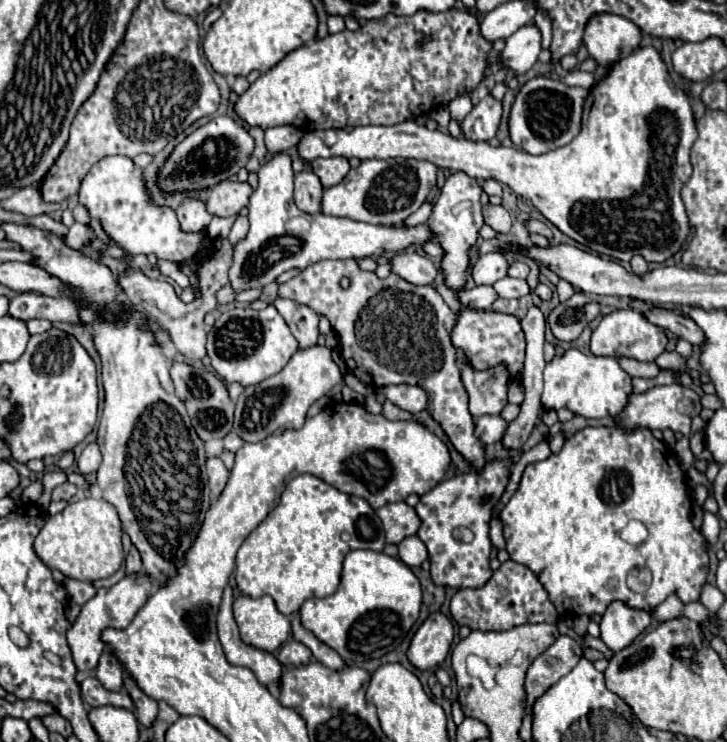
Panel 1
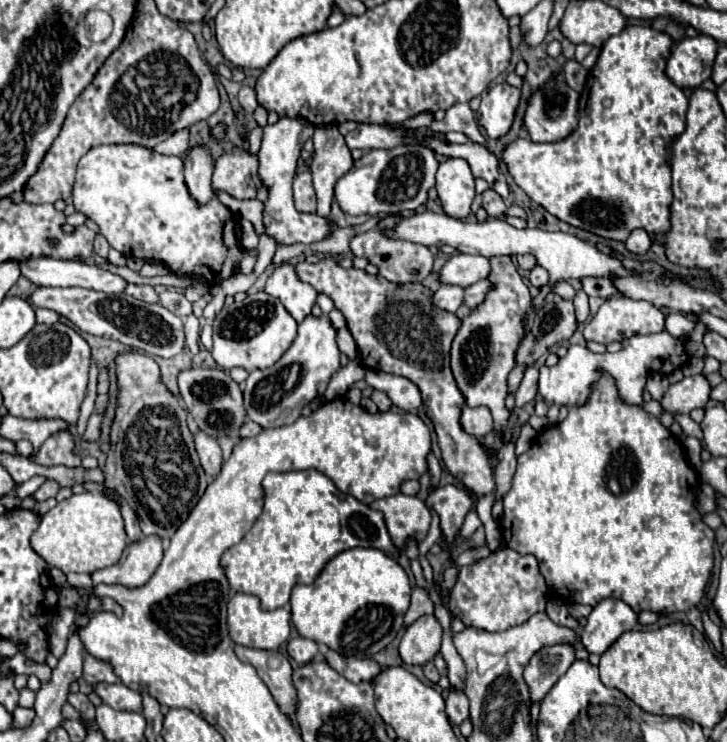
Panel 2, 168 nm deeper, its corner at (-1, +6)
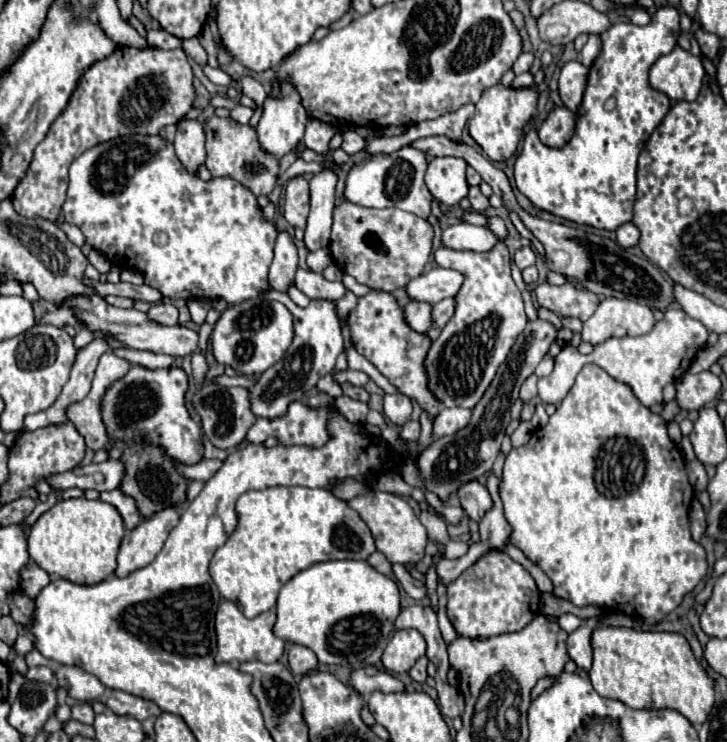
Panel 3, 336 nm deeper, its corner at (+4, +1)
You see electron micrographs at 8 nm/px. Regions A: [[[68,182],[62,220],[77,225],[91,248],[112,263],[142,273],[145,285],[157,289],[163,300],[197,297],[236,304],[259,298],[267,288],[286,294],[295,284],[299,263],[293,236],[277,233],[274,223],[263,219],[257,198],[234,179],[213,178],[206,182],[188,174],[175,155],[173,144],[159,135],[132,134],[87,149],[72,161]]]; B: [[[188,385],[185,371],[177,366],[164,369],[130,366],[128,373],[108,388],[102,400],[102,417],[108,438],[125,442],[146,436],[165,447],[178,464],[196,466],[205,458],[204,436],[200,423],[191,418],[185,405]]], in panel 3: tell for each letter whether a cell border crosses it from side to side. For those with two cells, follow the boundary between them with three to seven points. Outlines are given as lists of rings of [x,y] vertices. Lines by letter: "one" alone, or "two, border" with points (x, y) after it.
A: two, border (278, 233), (273, 247), (272, 260), (267, 272), (269, 287)
B: one

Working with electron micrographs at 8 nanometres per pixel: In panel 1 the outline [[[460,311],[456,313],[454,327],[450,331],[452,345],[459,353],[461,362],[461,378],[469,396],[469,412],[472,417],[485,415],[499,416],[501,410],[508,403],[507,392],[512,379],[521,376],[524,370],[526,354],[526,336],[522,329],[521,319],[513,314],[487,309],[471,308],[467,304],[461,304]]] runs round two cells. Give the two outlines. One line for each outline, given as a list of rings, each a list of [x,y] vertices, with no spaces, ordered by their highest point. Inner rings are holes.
[[[467,304],[461,305],[460,311],[456,313],[454,327],[450,331],[452,345],[459,353],[461,362],[478,371],[504,365],[512,379],[521,376],[525,367],[527,346],[521,319],[513,314],[471,308]]]
[[[460,362],[461,378],[469,396],[469,412],[472,417],[499,416],[508,403],[507,392],[512,377],[504,365],[478,371]]]

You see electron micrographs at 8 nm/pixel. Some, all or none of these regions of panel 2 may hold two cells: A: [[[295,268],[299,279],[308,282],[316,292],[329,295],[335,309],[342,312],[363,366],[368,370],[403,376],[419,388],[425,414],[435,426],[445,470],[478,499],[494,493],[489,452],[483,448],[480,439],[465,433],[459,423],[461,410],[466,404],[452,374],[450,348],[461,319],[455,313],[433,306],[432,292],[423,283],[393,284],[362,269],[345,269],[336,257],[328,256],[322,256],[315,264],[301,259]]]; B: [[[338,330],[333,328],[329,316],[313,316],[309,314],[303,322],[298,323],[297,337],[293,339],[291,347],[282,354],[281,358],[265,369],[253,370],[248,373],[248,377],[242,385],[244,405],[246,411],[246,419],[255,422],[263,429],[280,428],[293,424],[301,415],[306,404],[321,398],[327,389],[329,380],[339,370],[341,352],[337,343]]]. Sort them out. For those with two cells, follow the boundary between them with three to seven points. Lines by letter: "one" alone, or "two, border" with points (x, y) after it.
A: one
B: one

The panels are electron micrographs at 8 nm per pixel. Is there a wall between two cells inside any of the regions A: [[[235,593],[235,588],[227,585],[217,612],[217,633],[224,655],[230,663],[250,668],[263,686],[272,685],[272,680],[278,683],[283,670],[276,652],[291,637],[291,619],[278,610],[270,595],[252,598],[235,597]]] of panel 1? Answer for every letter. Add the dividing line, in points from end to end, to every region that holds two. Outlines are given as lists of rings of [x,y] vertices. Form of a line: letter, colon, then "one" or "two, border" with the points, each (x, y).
A: two, border (235, 597), (232, 604), (232, 615), (237, 624), (240, 638), (245, 643), (275, 654)

